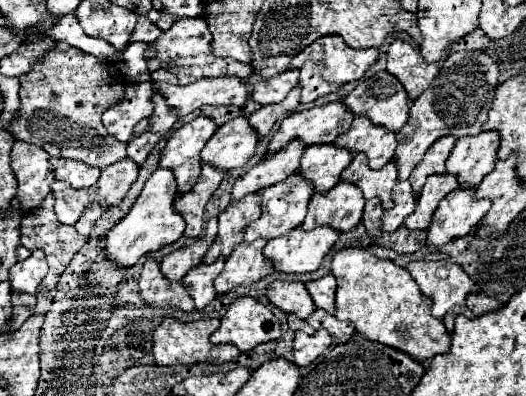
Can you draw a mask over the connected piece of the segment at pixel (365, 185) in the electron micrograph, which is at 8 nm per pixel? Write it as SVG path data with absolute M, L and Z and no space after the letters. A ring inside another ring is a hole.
M355 153L351 165L341 173L341 179L355 183L363 191L365 199L379 197L381 205L385 209L393 207L391 189L397 183L397 165L393 165L393 161L389 161L383 169L373 171L373 169L369 169L365 155Z

